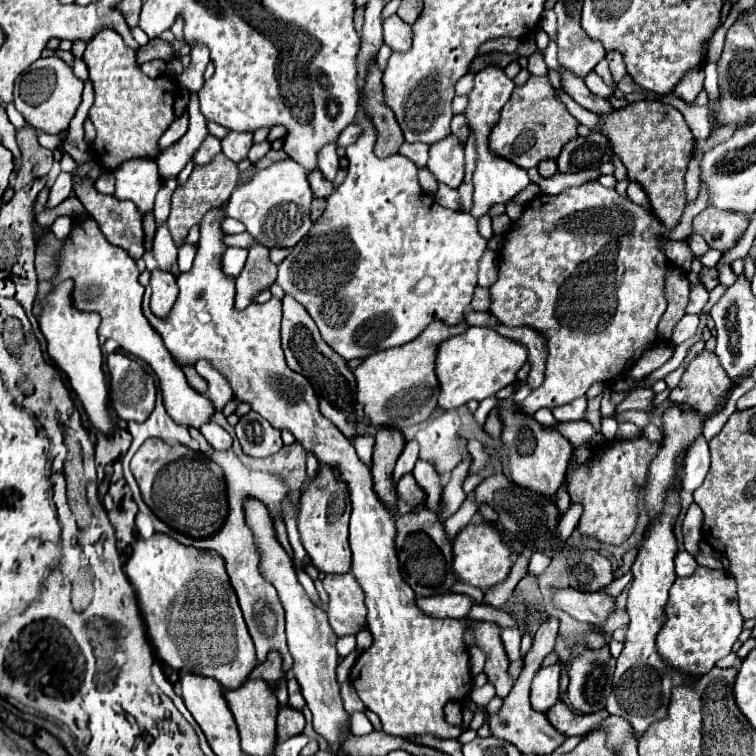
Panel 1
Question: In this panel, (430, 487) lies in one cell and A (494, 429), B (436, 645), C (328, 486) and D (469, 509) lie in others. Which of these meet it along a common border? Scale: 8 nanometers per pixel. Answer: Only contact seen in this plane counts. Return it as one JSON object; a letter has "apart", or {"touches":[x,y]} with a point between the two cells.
{"A":"apart","B":{"touches":[429,509]},"C":"apart","D":"apart"}

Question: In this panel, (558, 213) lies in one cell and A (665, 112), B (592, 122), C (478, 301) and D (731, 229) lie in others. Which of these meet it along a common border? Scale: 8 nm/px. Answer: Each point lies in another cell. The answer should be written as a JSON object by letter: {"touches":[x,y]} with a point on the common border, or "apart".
{"A":{"touches":[664,225]},"B":"apart","C":{"touches":[490,299]},"D":{"touches":[696,214]}}

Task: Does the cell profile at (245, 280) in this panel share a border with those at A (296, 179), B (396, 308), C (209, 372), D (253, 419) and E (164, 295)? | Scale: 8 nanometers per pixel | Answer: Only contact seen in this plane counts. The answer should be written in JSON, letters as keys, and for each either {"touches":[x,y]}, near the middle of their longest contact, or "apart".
{"A":{"touches":[263,245]},"B":{"touches":[276,274]},"C":"apart","D":"apart","E":"apart"}

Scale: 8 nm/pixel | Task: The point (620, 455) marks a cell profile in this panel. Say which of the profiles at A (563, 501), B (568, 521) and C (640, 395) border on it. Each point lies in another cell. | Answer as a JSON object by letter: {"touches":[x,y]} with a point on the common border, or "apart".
{"A":{"touches":[567,490]},"B":{"touches":[582,510]},"C":"apart"}

